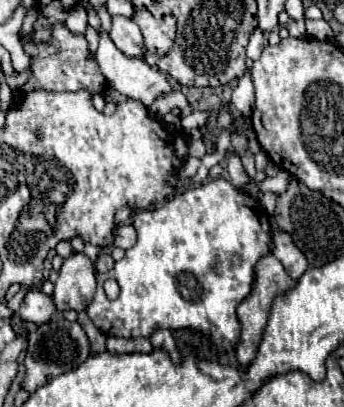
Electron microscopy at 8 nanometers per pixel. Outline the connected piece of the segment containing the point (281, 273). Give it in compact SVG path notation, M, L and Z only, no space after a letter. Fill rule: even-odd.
M270 252L266 256L262 256L258 260L258 264L254 266L254 284L252 284L252 292L248 298L244 298L238 308L236 308L236 314L238 314L238 320L242 324L242 332L240 332L240 338L238 338L238 346L236 346L236 354L238 354L238 362L242 366L250 364L250 360L254 358L254 352L262 340L262 330L266 326L266 316L268 316L268 310L270 310L270 304L274 300L274 296L278 296L278 292L282 292L282 288L290 288L294 280L286 274L286 270L282 268L282 264L276 260L276 256Z

